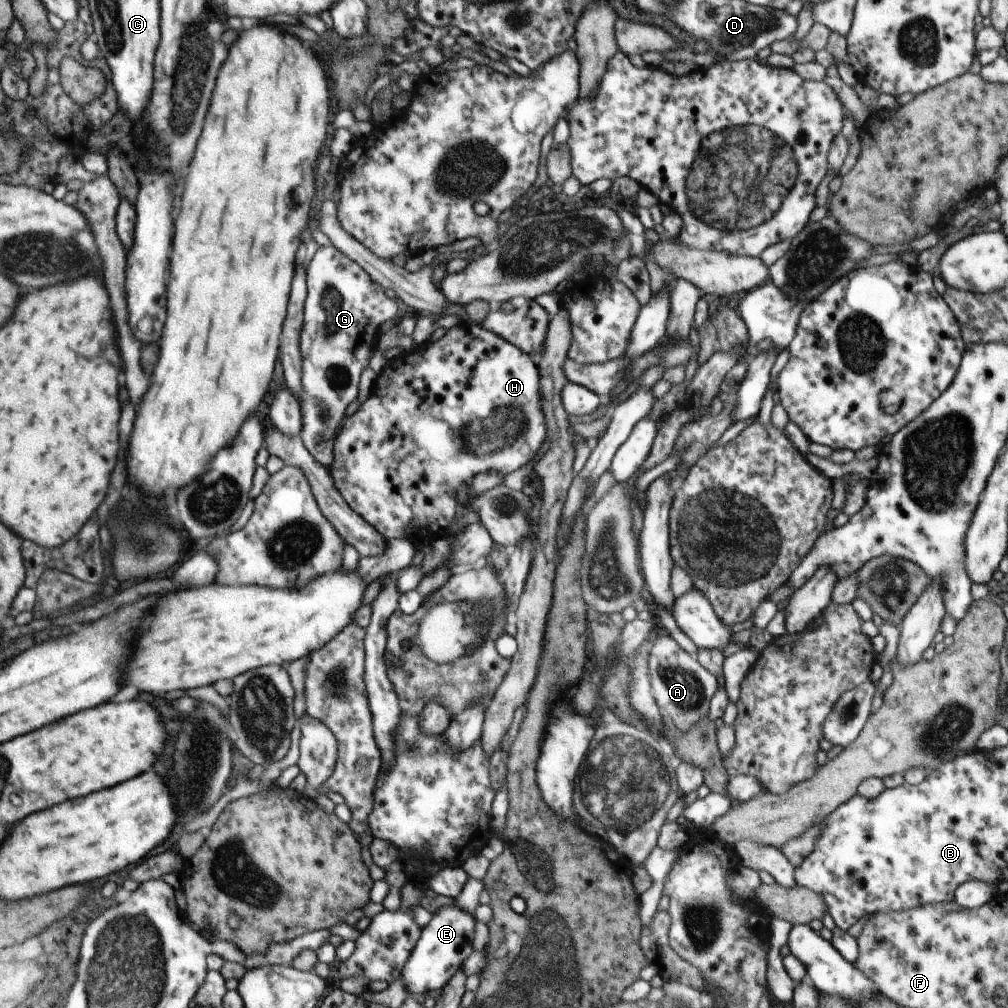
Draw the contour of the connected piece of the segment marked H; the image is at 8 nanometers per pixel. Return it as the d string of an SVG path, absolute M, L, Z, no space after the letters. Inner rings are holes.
M459 322L437 341L427 341L413 350L402 352L387 360L377 374L367 400L364 400L357 410L344 420L343 427L336 438L334 450L336 460L331 470L336 489L340 490L349 506L385 540L405 539L412 544L428 544L431 539L444 536L444 530L448 528L455 516L456 490L461 483L471 480L480 472L495 471L504 475L509 474L521 468L525 462L529 462L533 454L539 450L539 446L543 444L546 426L543 426L544 413L540 405L539 382L540 373L535 370L535 364L531 362L527 353L523 354L516 345L473 322L467 324Z

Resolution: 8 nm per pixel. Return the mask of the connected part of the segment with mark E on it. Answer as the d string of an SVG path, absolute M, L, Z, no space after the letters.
M447 905L438 908L427 924L422 927L420 938L412 948L404 968L400 972L404 989L409 994L424 992L440 992L444 984L461 968L461 962L472 951L472 938L476 920L472 914L462 911L457 905Z

